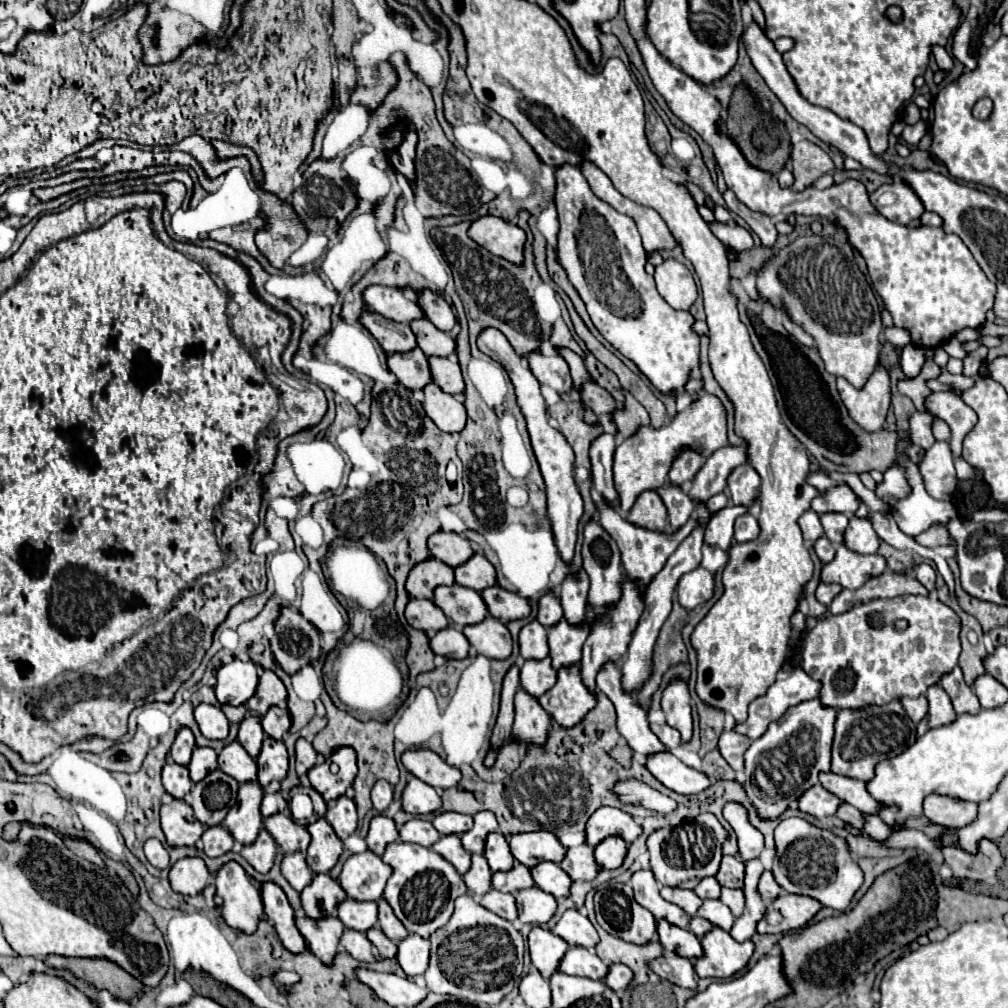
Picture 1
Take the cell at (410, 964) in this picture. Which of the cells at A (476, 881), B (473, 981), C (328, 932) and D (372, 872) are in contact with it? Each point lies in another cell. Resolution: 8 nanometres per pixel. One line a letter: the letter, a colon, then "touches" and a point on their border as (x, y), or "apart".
A: apart
B: touches (428, 957)
C: apart
D: apart

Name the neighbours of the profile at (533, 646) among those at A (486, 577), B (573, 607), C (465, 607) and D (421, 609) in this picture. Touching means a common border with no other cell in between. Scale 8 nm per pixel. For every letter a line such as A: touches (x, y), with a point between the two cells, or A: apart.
A: apart
B: apart
C: apart
D: apart

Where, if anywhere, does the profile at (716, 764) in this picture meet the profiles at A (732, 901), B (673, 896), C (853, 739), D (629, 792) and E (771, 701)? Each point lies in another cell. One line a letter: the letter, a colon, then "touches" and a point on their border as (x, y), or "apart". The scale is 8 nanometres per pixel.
A: apart
B: apart
C: apart
D: apart
E: apart

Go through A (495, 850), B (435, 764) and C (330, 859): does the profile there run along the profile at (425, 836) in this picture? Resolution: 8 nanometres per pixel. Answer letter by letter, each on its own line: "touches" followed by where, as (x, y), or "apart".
A: apart
B: apart
C: apart

